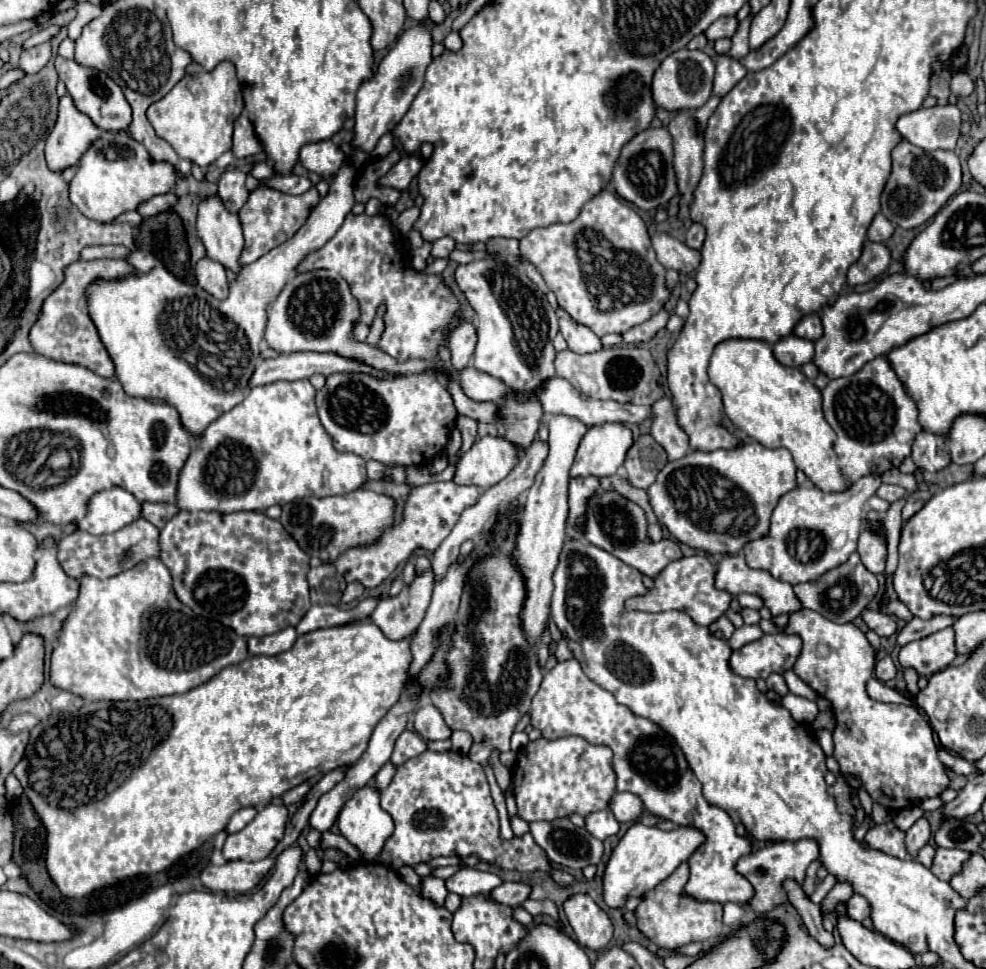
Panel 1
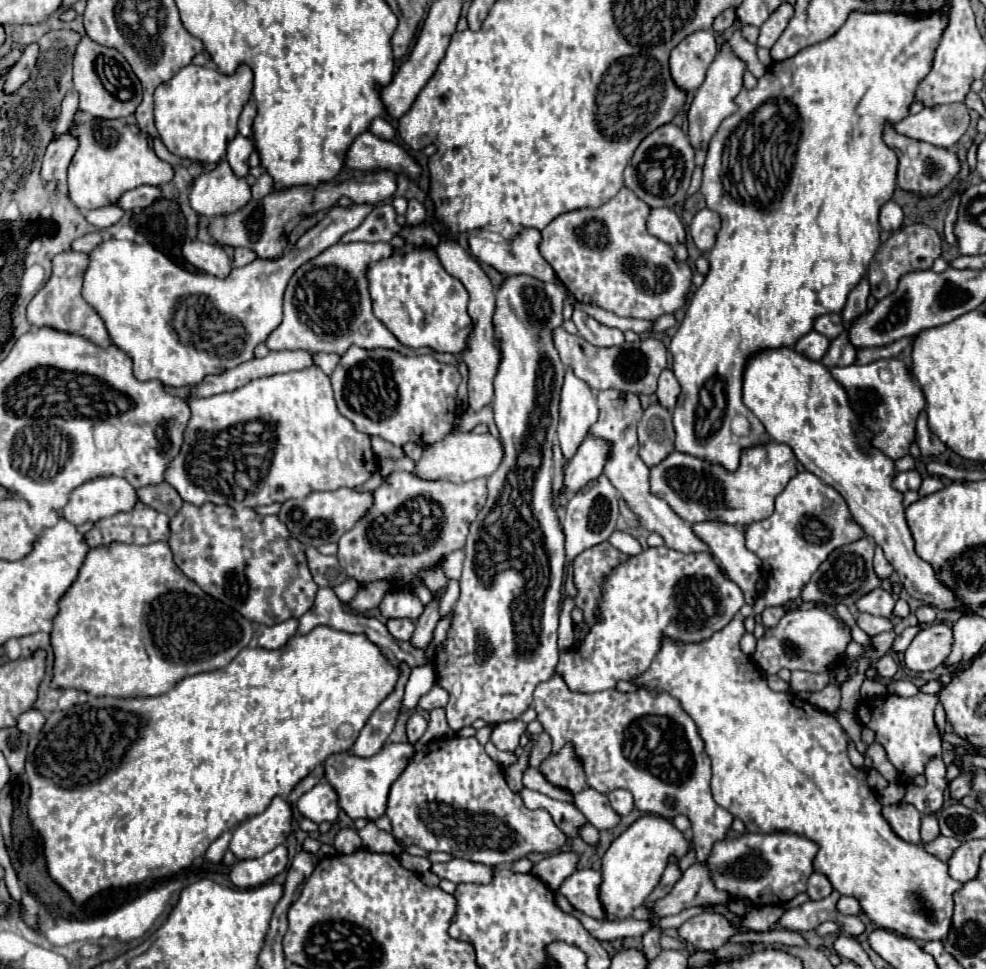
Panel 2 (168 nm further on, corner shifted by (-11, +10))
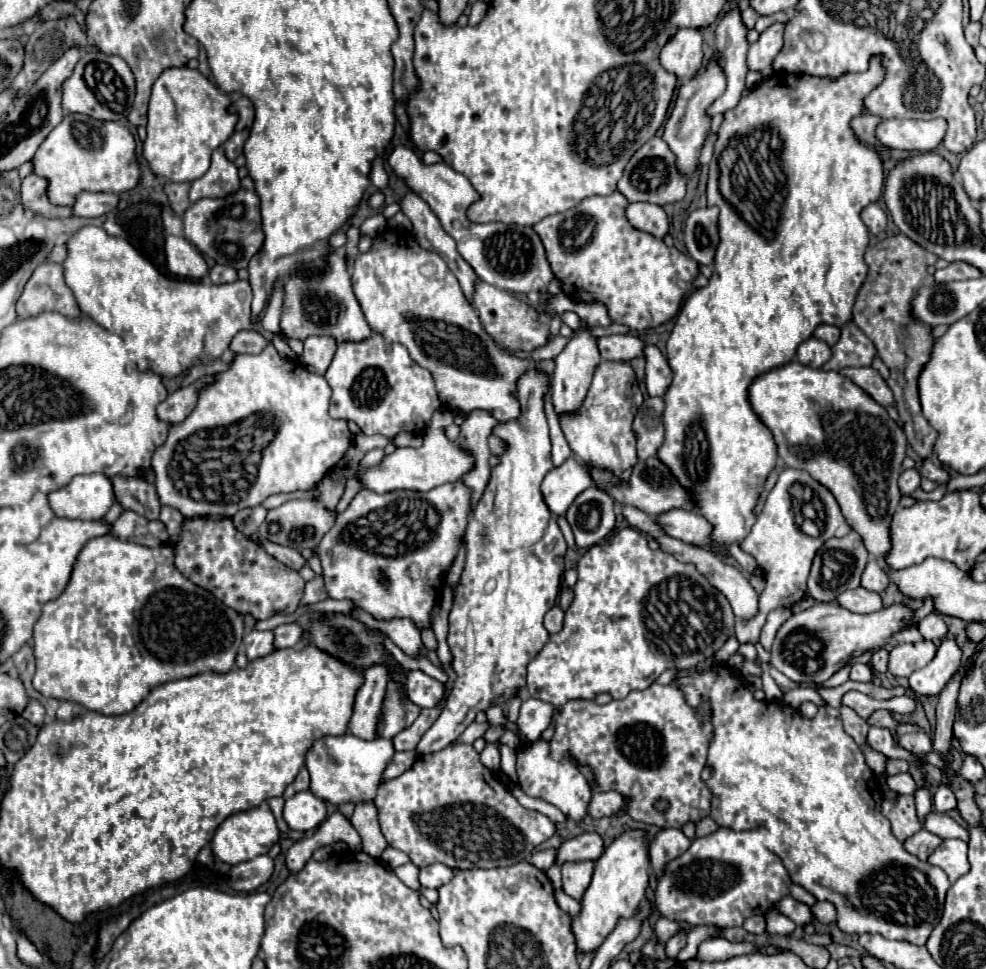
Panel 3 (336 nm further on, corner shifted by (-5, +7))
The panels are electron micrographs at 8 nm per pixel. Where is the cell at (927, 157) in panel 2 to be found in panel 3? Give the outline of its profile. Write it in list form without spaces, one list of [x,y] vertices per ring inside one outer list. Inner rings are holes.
[[[862,114],[860,118],[854,118],[854,120],[852,120],[852,128],[854,128],[854,132],[856,132],[856,136],[858,136],[860,140],[872,144],[872,146],[878,150],[878,154],[880,154],[882,160],[888,160],[888,158],[890,158],[890,148],[884,146],[884,144],[876,138],[876,126],[878,126],[880,122],[882,122],[880,116]]]

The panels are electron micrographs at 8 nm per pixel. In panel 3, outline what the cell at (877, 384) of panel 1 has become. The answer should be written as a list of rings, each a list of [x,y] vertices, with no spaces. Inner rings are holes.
[[[872,366],[866,368],[842,368],[842,376],[852,380],[856,386],[860,386],[872,400],[876,400],[880,406],[890,408],[894,406],[894,394],[886,380],[880,376],[880,372]]]

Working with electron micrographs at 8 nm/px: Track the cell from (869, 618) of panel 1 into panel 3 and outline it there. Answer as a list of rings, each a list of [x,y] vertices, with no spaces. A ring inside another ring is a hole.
[[[856,588],[856,590],[846,590],[840,594],[838,604],[844,606],[846,610],[852,610],[856,614],[872,614],[876,610],[882,610],[882,598],[878,592],[866,590],[866,588]]]

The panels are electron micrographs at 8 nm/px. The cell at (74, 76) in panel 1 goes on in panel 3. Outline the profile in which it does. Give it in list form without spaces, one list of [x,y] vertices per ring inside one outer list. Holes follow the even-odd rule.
[[[86,52],[80,56],[72,76],[64,82],[62,88],[62,108],[74,114],[88,114],[100,120],[124,122],[132,110],[136,96],[134,74],[120,56],[108,56],[104,52]]]

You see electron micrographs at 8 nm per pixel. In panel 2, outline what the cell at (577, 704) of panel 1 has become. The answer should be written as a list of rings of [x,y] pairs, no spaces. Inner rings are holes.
[[[554,675],[536,687],[532,707],[536,709],[544,731],[552,737],[552,753],[556,755],[570,741],[576,759],[586,771],[586,783],[592,789],[600,793],[610,793],[616,787],[628,789],[634,795],[634,807],[638,811],[668,821],[676,815],[686,815],[692,823],[694,849],[698,855],[696,863],[684,871],[682,879],[666,897],[652,905],[638,905],[632,917],[648,921],[652,915],[678,915],[682,909],[704,903],[724,905],[728,895],[714,887],[704,861],[712,845],[726,837],[732,825],[732,815],[712,799],[710,757],[704,751],[704,741],[698,735],[696,723],[682,705],[668,693],[654,693],[644,687],[634,693],[618,693],[616,689],[572,693],[562,677]],[[666,799],[672,799],[672,803],[668,805]]]

